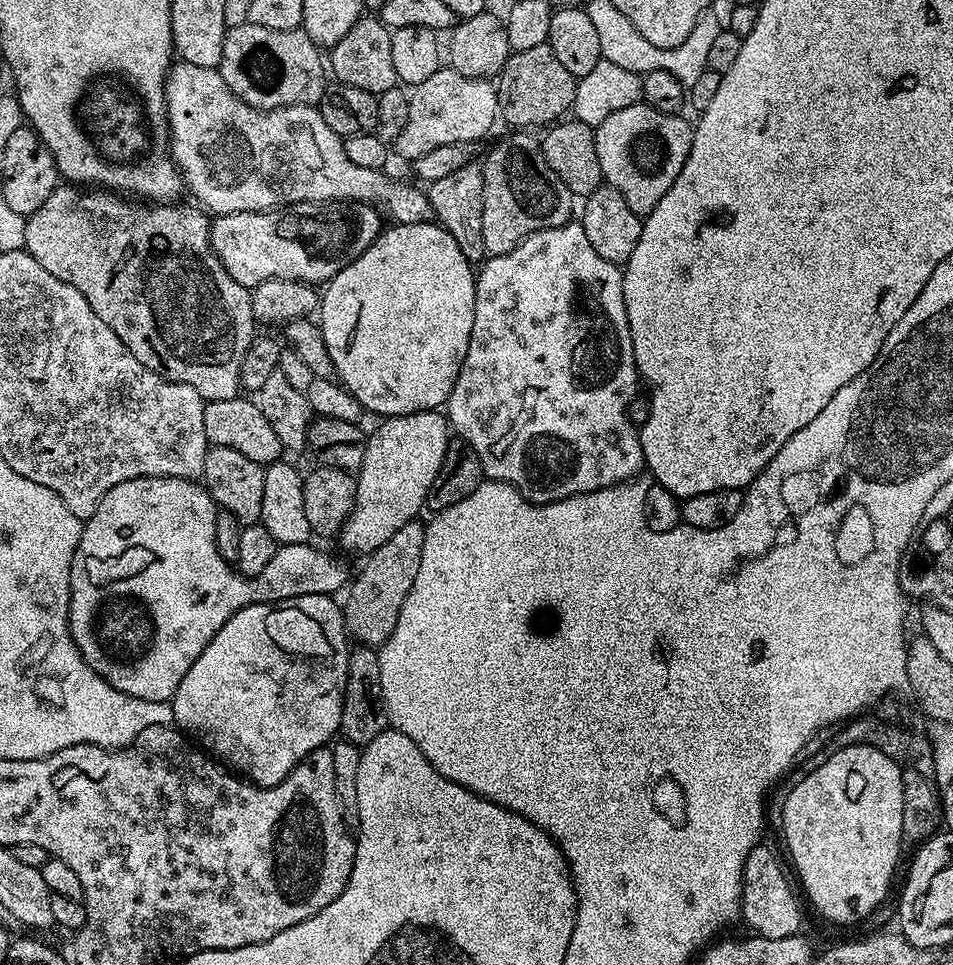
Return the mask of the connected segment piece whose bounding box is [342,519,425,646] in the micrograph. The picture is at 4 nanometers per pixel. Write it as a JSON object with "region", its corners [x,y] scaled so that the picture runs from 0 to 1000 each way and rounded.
{"region":[[[440,538],[426,541],[422,549],[417,549],[409,562],[401,562],[391,572],[385,573],[382,590],[368,598],[364,606],[365,619],[359,622],[361,650],[368,662],[378,669],[404,667],[413,655],[422,624],[434,607],[439,595],[439,582],[443,582],[446,544]]]}

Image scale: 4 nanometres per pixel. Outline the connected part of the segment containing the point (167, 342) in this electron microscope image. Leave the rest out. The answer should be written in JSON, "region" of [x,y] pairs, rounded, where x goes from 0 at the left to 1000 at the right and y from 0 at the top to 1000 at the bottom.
{"region":[[[61,193],[57,197],[57,201],[52,201],[52,205],[48,205],[48,209],[44,209],[44,213],[40,213],[40,218],[36,218],[36,222],[27,225],[25,257],[38,268],[40,276],[52,280],[52,284],[57,284],[57,288],[78,296],[78,301],[82,301],[82,305],[86,305],[90,309],[90,313],[94,313],[99,325],[103,325],[103,330],[107,330],[107,334],[111,334],[111,338],[115,338],[115,342],[120,342],[120,346],[124,346],[124,350],[128,350],[128,359],[132,359],[132,363],[136,363],[136,367],[141,367],[141,371],[145,371],[145,375],[149,375],[149,379],[162,383],[176,394],[188,398],[198,398],[200,402],[208,404],[208,408],[216,417],[240,415],[253,405],[252,380],[256,374],[256,368],[264,360],[265,351],[271,344],[264,320],[264,305],[261,299],[246,292],[246,288],[241,288],[241,284],[237,284],[233,272],[225,263],[219,225],[209,215],[206,215],[207,217],[188,216],[189,213],[185,209],[179,211],[144,209],[142,206],[131,205],[129,202],[112,197],[89,197],[84,193]]]}

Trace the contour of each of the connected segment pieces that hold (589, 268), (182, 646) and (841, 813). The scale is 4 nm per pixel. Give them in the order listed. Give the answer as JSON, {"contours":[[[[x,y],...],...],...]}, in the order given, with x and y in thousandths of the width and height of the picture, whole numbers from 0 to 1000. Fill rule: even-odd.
{"contours":[[[[597,230],[584,236],[556,242],[544,255],[539,255],[539,259],[526,265],[512,265],[506,277],[508,279],[503,279],[499,287],[497,338],[493,342],[493,359],[489,363],[489,371],[485,375],[474,407],[470,409],[468,430],[477,451],[497,462],[497,470],[502,470],[509,494],[538,502],[557,522],[586,520],[590,516],[632,508],[636,504],[651,502],[654,497],[671,494],[672,485],[674,489],[677,480],[672,449],[668,440],[663,440],[663,435],[659,432],[659,422],[667,410],[669,387],[655,312],[654,281],[647,275],[636,272],[636,267],[632,267],[632,263],[627,263],[627,259],[619,255],[619,247],[615,247],[613,235],[608,230]]],[[[150,493],[149,495],[141,495],[132,499],[124,499],[124,504],[120,504],[120,508],[115,508],[103,520],[103,524],[99,528],[99,533],[94,533],[92,539],[87,540],[88,548],[84,554],[82,562],[82,570],[78,570],[78,582],[73,587],[73,628],[71,629],[71,652],[78,661],[78,665],[82,669],[82,674],[88,679],[88,685],[94,689],[101,697],[104,698],[111,707],[115,707],[115,711],[120,711],[120,715],[128,715],[128,719],[136,719],[146,725],[156,725],[157,727],[166,727],[167,725],[179,726],[180,721],[187,715],[187,711],[191,707],[191,703],[195,703],[195,694],[199,694],[199,690],[204,690],[206,683],[212,678],[212,674],[216,674],[216,669],[225,661],[225,657],[229,657],[229,653],[233,653],[233,649],[237,649],[237,645],[246,636],[250,636],[250,632],[254,632],[263,626],[291,626],[297,622],[307,622],[314,618],[324,618],[325,616],[334,616],[335,618],[343,618],[353,616],[353,612],[360,610],[366,604],[367,592],[361,584],[356,584],[348,576],[343,576],[340,572],[335,572],[334,569],[327,568],[326,563],[321,564],[296,564],[293,565],[292,571],[288,574],[288,578],[283,582],[283,587],[279,587],[279,591],[275,591],[275,595],[270,597],[255,597],[242,583],[234,580],[233,575],[229,572],[229,566],[226,565],[226,537],[229,530],[229,524],[222,518],[222,513],[218,511],[218,507],[213,501],[206,497],[192,497],[191,495],[183,495],[182,493]]],[[[894,772],[888,773],[887,776],[879,777],[877,781],[873,785],[868,787],[863,794],[858,794],[858,798],[853,798],[849,801],[844,802],[844,805],[829,821],[822,826],[823,828],[823,853],[821,855],[821,862],[823,862],[823,870],[827,874],[827,883],[831,886],[831,895],[835,898],[835,904],[839,907],[839,916],[838,919],[842,921],[844,919],[844,924],[848,927],[848,933],[850,936],[856,940],[855,944],[859,946],[859,948],[864,949],[865,951],[869,952],[871,956],[876,958],[878,960],[885,960],[885,958],[899,958],[901,959],[908,951],[910,951],[917,942],[924,935],[930,932],[933,932],[934,925],[932,925],[932,919],[936,916],[936,907],[940,904],[940,894],[944,891],[944,882],[946,882],[946,806],[949,805],[946,796],[939,792],[934,785],[930,783],[925,779],[925,777],[918,775],[917,773],[913,772]]]]}

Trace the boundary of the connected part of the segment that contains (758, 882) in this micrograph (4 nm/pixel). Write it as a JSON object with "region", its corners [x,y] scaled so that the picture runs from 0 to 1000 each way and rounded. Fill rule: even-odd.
{"region":[[[805,874],[794,875],[781,894],[781,917],[779,918],[779,931],[776,932],[776,944],[780,956],[785,956],[790,967],[804,972],[829,972],[841,965],[839,962],[839,937],[835,934],[836,921],[827,917],[827,908],[818,901],[818,887],[810,879],[805,879]]]}

